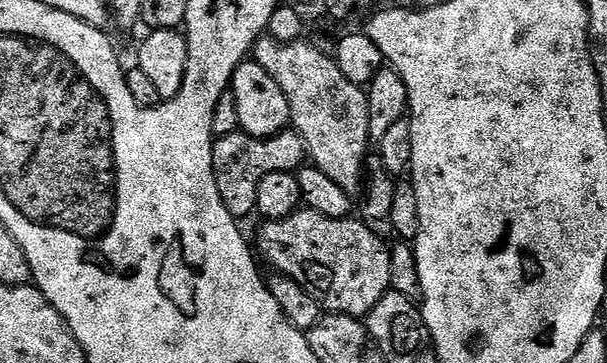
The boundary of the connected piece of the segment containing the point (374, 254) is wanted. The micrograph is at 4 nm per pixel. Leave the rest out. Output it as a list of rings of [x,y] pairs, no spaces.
[[[301,207],[285,219],[263,221],[260,226],[258,256],[262,260],[264,257],[272,265],[270,268],[274,272],[284,273],[289,279],[293,279],[293,283],[297,283],[317,302],[320,310],[363,319],[391,289],[391,251],[388,242],[373,235],[373,231],[369,231],[369,227],[365,227],[358,219],[329,219],[329,215],[317,215],[317,211]]]

